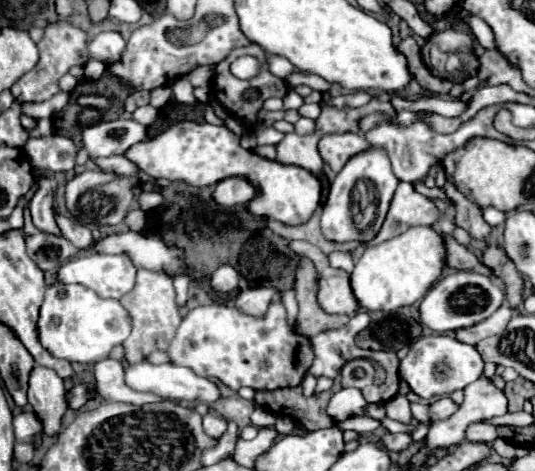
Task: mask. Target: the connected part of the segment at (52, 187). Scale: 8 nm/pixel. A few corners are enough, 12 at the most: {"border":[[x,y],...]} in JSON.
{"border":[[46,175],[30,203],[42,233],[62,237],[52,211],[56,181]]}

